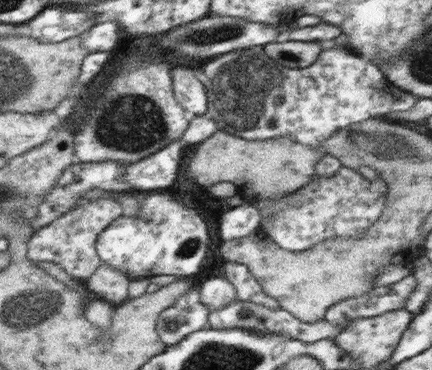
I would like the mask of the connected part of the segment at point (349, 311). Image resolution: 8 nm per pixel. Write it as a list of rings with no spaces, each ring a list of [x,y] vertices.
[[[410,273],[401,281],[379,287],[360,296],[348,297],[338,301],[328,309],[325,320],[335,327],[345,329],[351,321],[371,318],[391,311],[403,310],[405,302],[415,289],[413,275]]]

